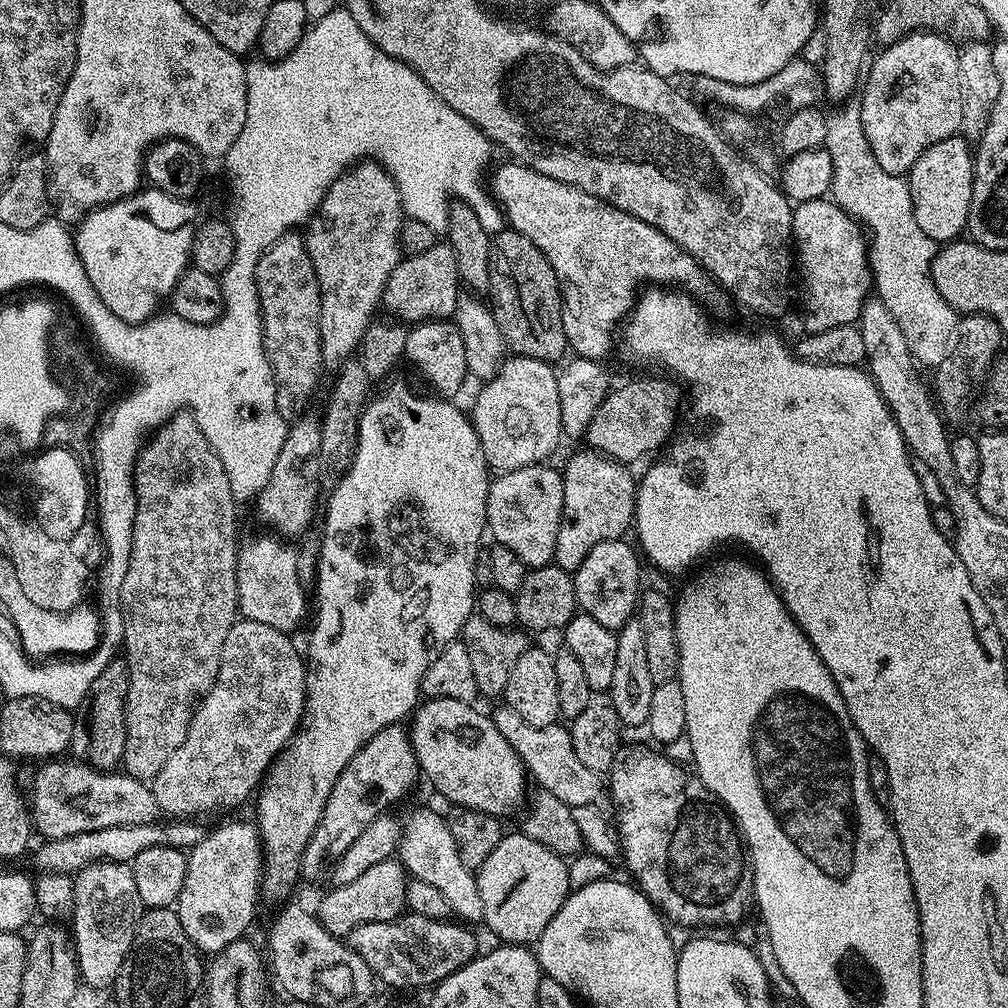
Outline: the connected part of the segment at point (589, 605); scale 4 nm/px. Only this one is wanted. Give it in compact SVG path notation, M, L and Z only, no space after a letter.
M621 538L598 542L598 546L594 546L590 554L586 554L582 566L578 566L578 570L572 576L579 611L594 618L594 622L600 622L602 626L613 630L619 630L627 620L633 619L642 591L642 560L637 549L631 543L628 545L626 541L627 539Z

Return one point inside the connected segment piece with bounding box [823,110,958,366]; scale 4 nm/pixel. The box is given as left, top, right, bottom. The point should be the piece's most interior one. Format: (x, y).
(901, 257)

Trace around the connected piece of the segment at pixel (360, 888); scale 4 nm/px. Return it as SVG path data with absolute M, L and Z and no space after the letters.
M393 858L370 866L354 882L329 887L329 892L320 900L318 915L322 926L331 936L346 938L355 928L370 922L397 920L406 908L406 890L410 877L399 859Z

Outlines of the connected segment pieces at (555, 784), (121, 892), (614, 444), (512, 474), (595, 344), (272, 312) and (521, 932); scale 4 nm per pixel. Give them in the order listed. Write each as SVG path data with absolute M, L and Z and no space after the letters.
M500 706L497 712L493 711L491 717L498 726L502 738L506 738L506 742L510 742L510 746L518 754L518 758L524 764L525 773L535 783L537 780L540 783L537 785L543 791L554 794L554 798L558 798L571 809L591 804L597 799L601 777L595 772L586 770L586 766L582 766L578 754L574 754L572 733L563 723L530 726L530 722L522 722L522 718L518 718L518 714L514 714L506 706Z
M103 860L76 873L70 939L76 953L78 976L83 983L85 980L92 988L115 985L116 976L122 970L122 962L134 942L136 927L145 911L129 865Z
M632 380L621 388L613 387L589 415L592 417L589 420L587 417L587 447L617 462L640 460L651 452L659 453L677 431L676 415L680 408L682 412L681 389L679 392L677 385L672 384L664 380Z
M541 462L522 466L518 470L502 472L491 477L486 494L487 531L495 543L514 550L522 558L525 569L545 568L556 559L556 543L562 518L562 498L564 497L564 478L559 467L551 468L551 463Z
M507 162L496 172L491 191L502 209L507 223L520 232L552 264L554 274L560 279L560 299L564 309L562 326L568 347L579 359L603 361L612 348L612 331L632 311L642 286L675 286L688 294L697 294L704 288L706 273L686 250L678 246L662 230L618 210L614 205L573 184L558 182L546 174L538 174L525 164Z
M293 230L274 242L256 264L256 289L262 318L264 353L270 362L276 387L276 408L286 422L305 415L320 388L320 372L325 371L320 337L320 287L310 262L304 237Z
M516 830L513 836L501 835L494 854L475 873L478 894L482 894L483 923L488 924L497 941L535 945L569 894L568 868L564 864L567 863L561 857L525 836L523 831Z

